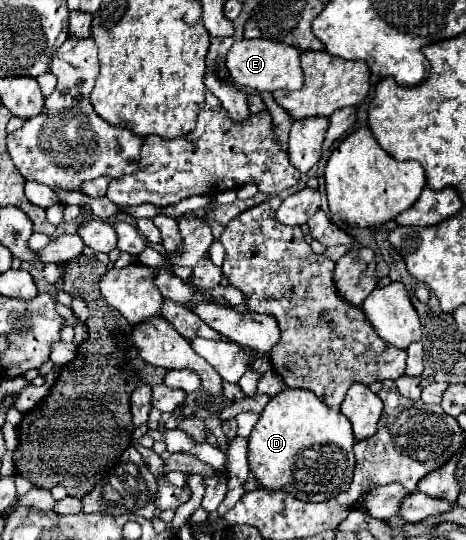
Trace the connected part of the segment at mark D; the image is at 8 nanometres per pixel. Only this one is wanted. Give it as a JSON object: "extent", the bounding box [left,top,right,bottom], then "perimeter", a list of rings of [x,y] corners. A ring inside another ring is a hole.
{"extent":[248,389,356,501],"perimeter":[[[284,389],[280,395],[270,397],[268,405],[260,413],[258,423],[254,425],[248,439],[248,463],[252,475],[264,489],[282,489],[292,493],[300,501],[328,501],[338,493],[348,489],[356,465],[354,457],[354,435],[350,421],[340,411],[324,405],[308,389]]]}

